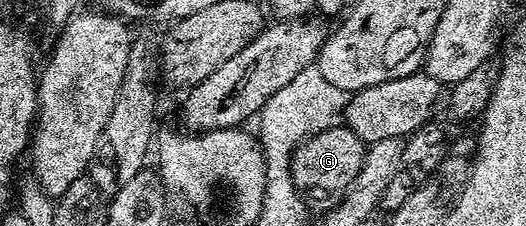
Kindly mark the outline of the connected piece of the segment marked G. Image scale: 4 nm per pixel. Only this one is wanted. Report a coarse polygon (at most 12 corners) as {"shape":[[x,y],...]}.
{"shape":[[345,126],[306,137],[291,153],[308,209],[330,210],[363,165]]}

